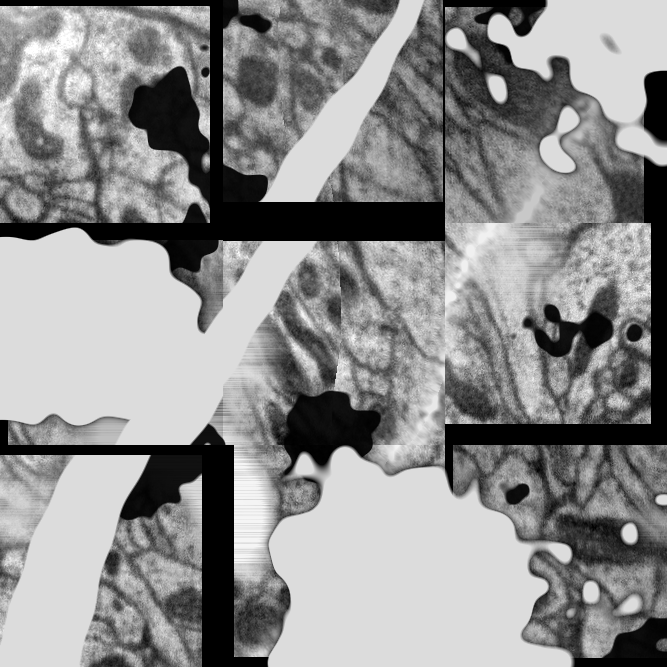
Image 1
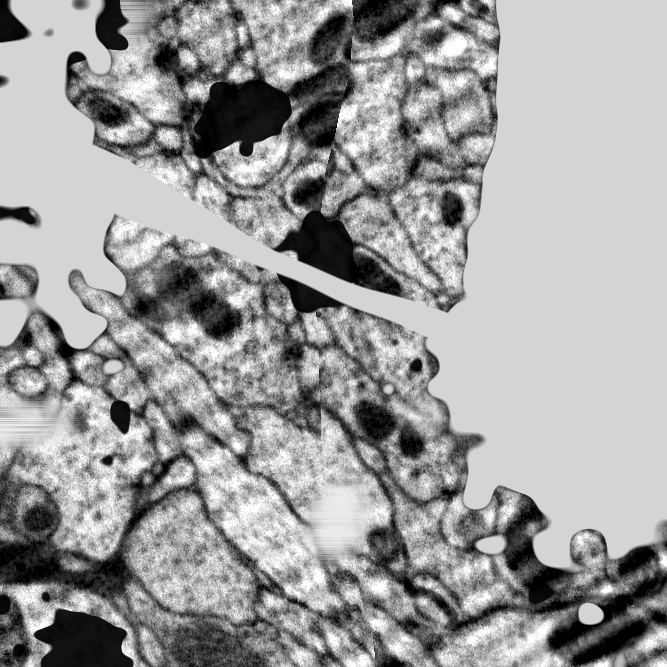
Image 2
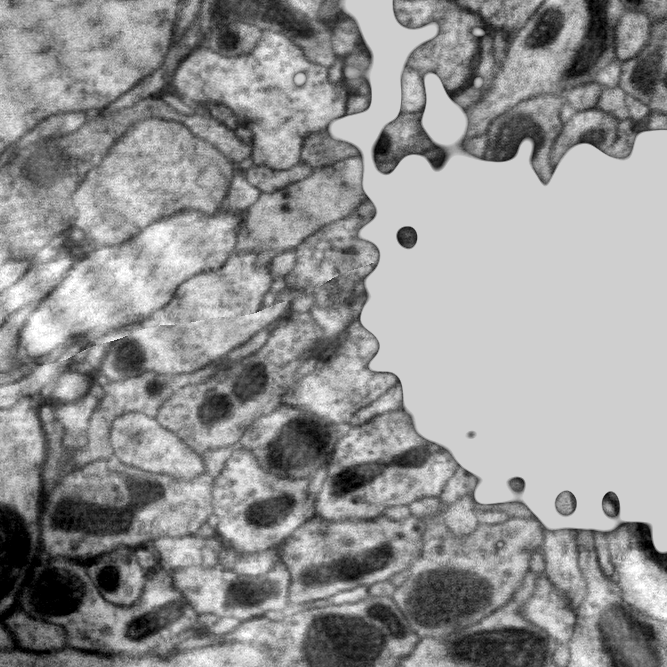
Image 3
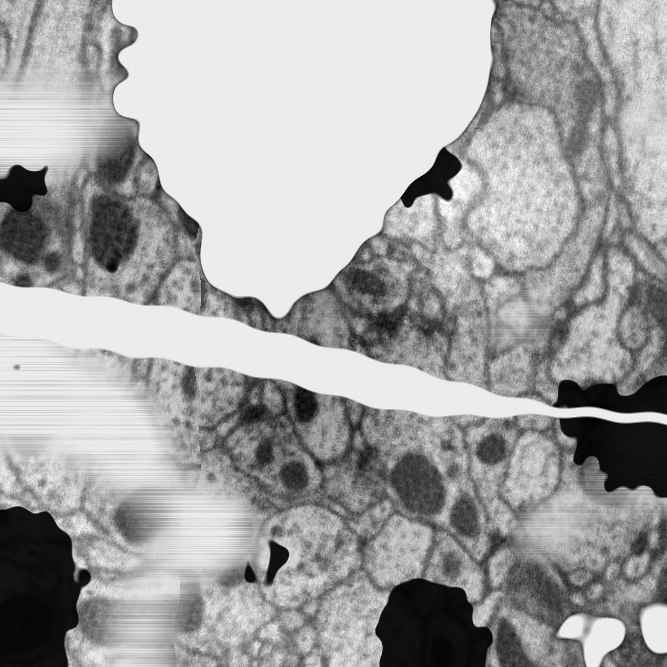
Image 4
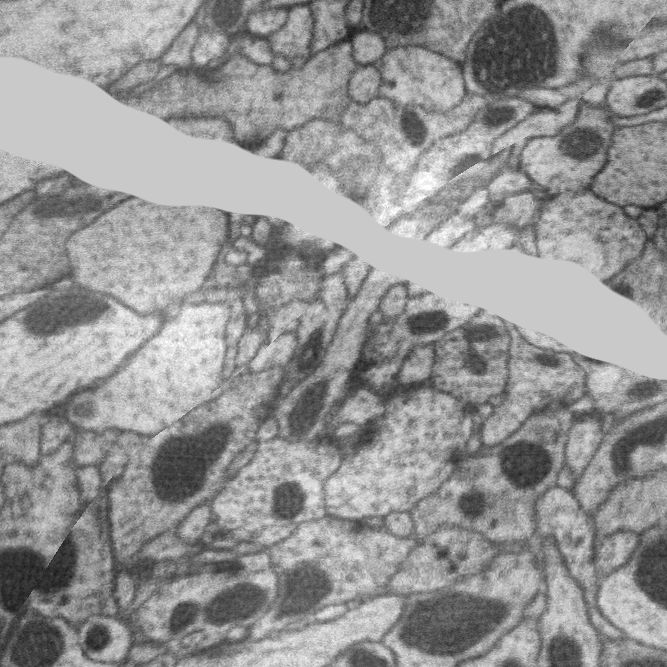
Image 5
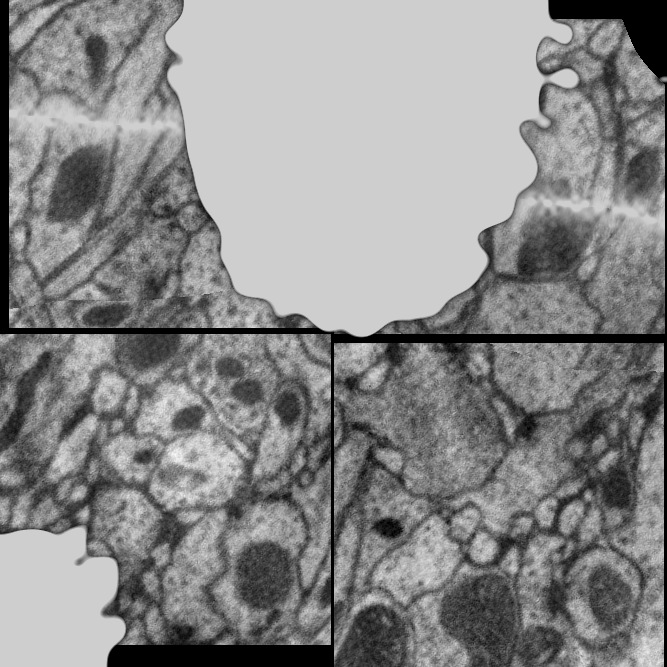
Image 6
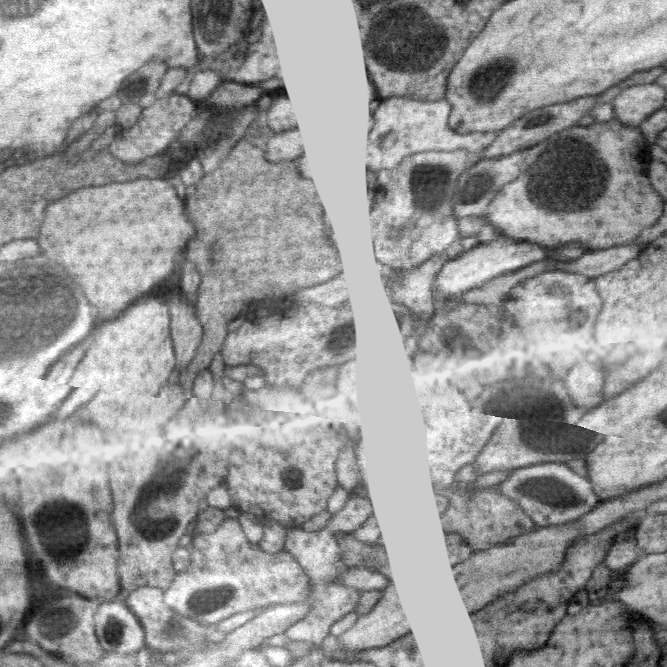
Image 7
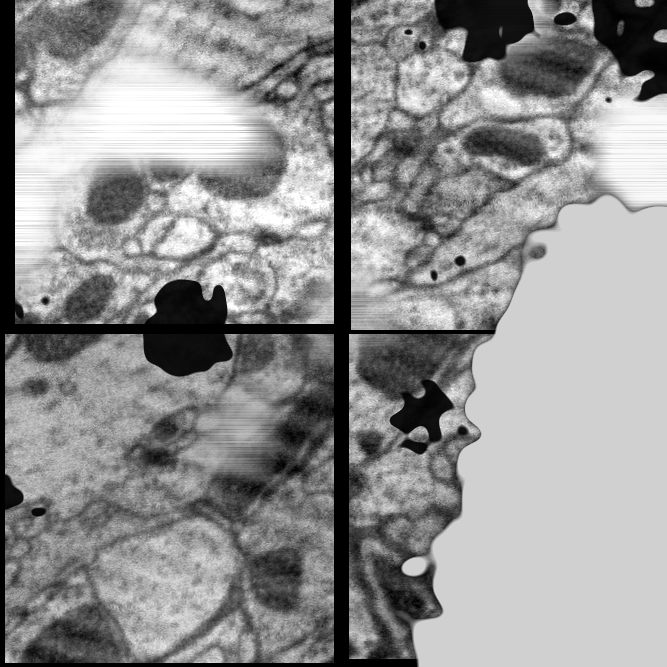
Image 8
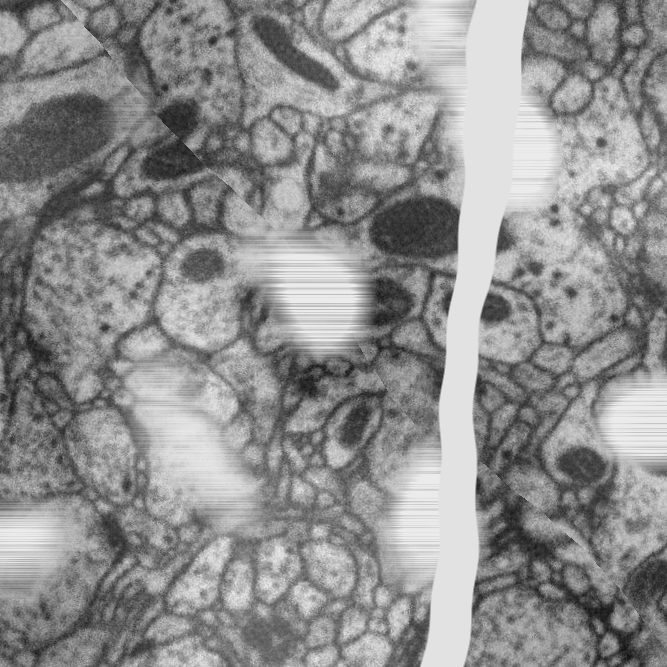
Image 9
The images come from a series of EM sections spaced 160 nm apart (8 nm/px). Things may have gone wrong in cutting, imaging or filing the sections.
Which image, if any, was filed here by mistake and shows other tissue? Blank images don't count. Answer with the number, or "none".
9

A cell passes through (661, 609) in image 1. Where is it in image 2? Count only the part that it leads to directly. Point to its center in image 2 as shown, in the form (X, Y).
(4, 277)

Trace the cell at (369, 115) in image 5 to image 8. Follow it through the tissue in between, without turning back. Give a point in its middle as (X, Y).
(98, 209)

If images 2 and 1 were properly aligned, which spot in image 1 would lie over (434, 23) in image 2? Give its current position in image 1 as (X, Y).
(174, 612)

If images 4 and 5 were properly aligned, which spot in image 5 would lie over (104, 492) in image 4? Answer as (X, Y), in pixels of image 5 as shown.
(509, 518)

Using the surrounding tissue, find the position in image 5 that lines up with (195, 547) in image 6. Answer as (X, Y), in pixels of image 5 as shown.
(632, 191)

